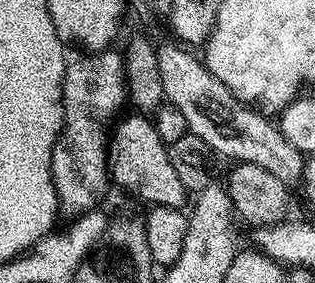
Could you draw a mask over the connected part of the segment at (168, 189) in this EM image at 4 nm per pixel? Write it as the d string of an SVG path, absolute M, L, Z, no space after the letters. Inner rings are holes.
M133 115L124 122L121 120L115 126L110 137L110 177L124 189L130 189L149 206L161 205L184 209L186 190L182 179L174 172L170 163L168 145L166 145L156 130L155 124L147 116Z

